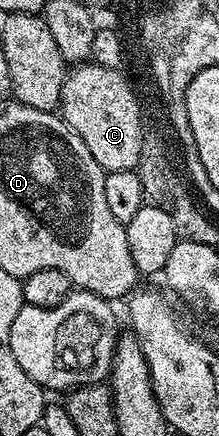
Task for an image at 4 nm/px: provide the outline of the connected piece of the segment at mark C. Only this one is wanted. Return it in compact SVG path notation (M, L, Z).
M85 61L73 66L64 76L62 85L62 97L58 114L78 137L82 137L82 142L86 144L86 149L102 165L102 169L109 171L136 171L140 166L138 153L141 152L140 123L136 123L136 103L133 103L131 94L128 93L128 86L122 82L124 75L120 69L114 67L100 67L95 61Z

